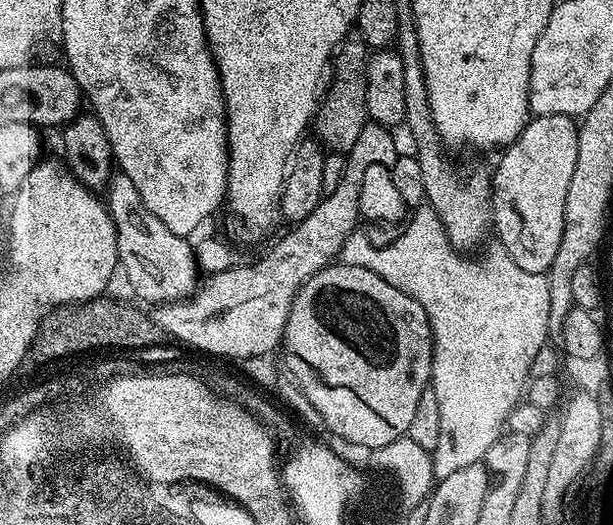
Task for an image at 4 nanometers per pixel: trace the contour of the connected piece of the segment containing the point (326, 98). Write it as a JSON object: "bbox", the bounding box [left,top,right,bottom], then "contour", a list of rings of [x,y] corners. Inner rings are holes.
{"bbox":[311,36,368,152],"contour":[[[350,36],[337,47],[335,57],[332,59],[332,69],[337,69],[337,75],[333,78],[333,83],[329,86],[329,91],[324,91],[320,99],[316,115],[311,123],[312,129],[317,129],[315,134],[316,141],[322,147],[328,148],[333,152],[348,152],[359,137],[359,132],[363,132],[365,123],[368,119],[367,104],[365,103],[365,63],[367,61],[367,47],[364,40],[359,36]]]}

